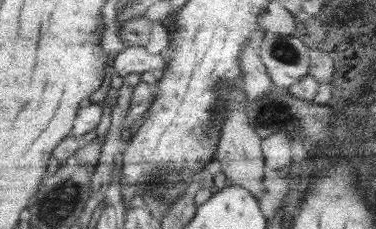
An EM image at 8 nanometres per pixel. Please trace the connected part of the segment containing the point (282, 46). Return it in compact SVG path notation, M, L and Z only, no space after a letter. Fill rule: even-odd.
M261 31L257 54L273 87L288 88L306 76L310 50L293 35Z

